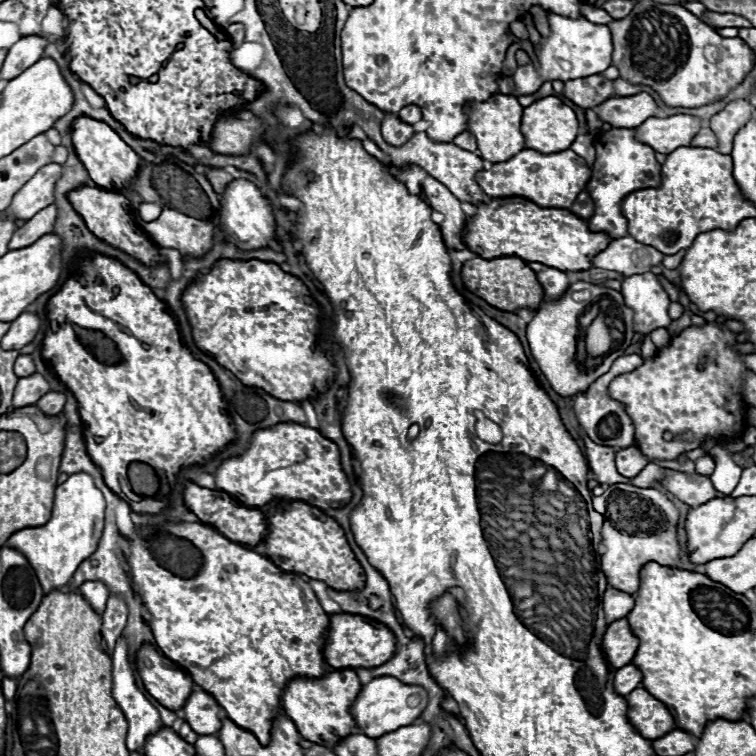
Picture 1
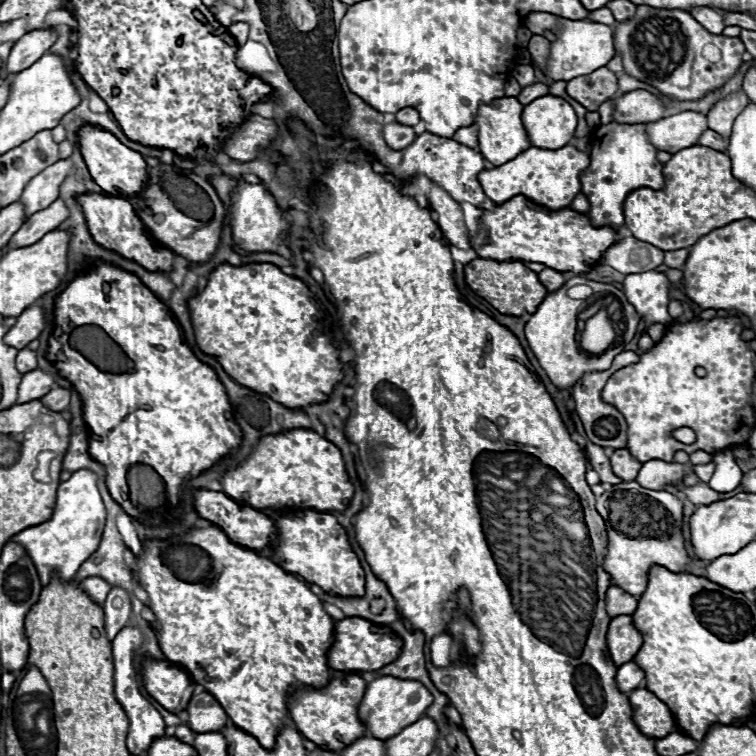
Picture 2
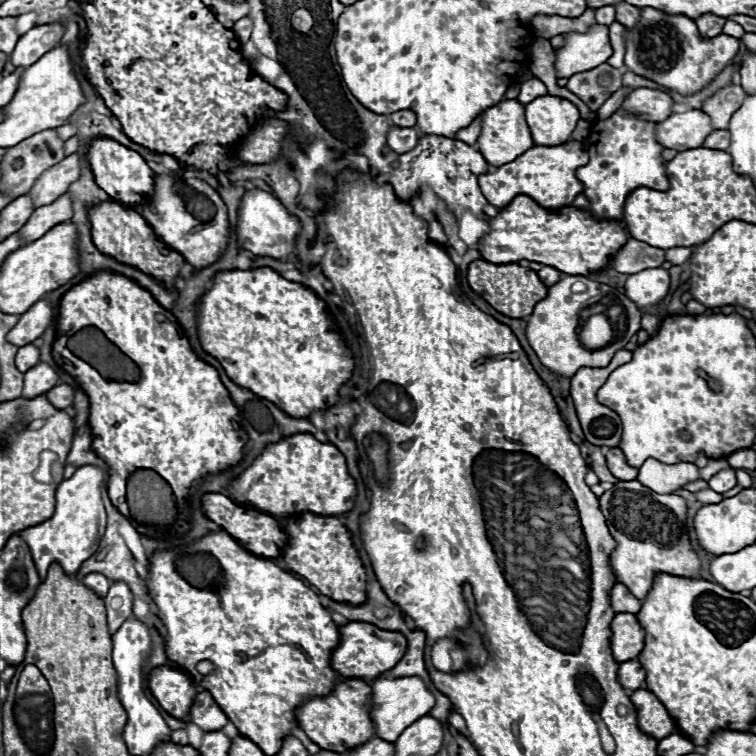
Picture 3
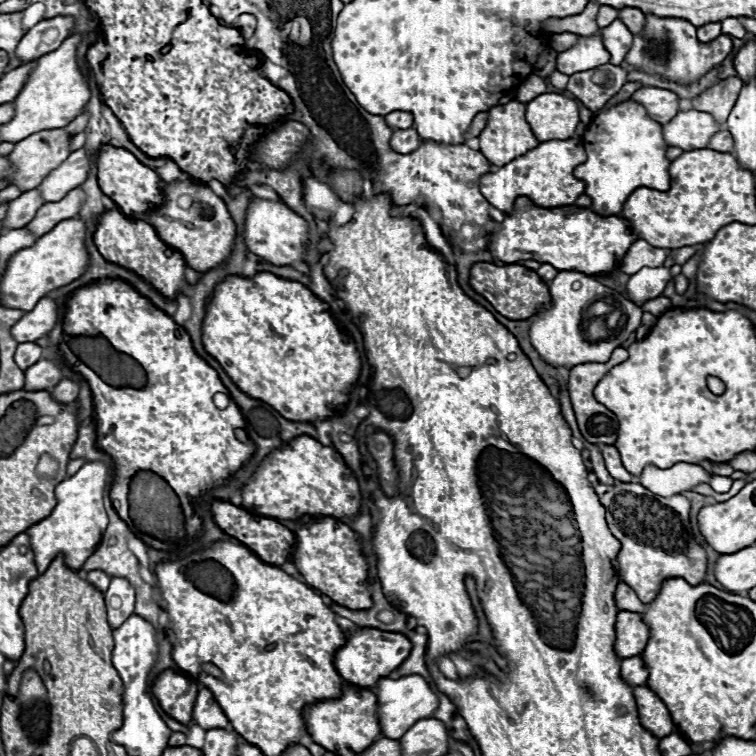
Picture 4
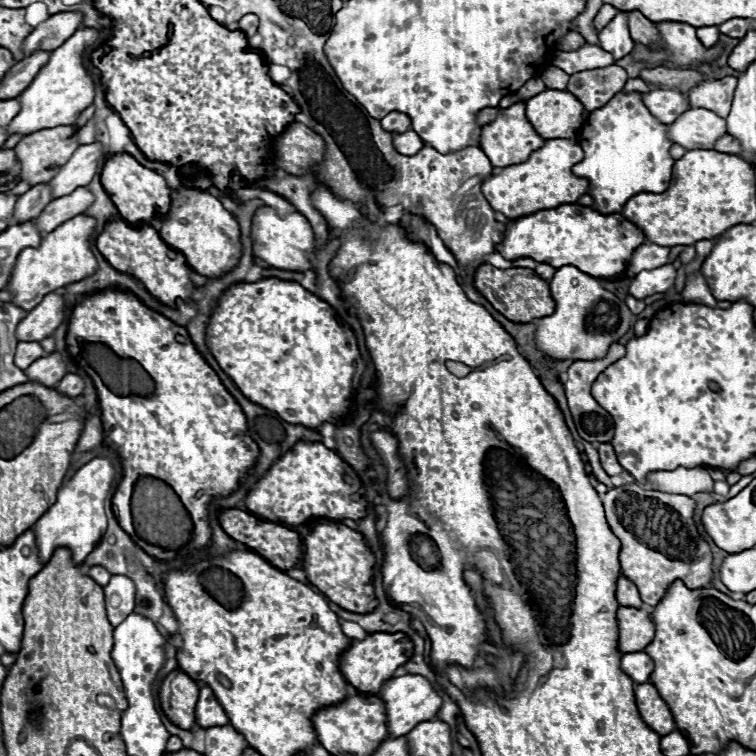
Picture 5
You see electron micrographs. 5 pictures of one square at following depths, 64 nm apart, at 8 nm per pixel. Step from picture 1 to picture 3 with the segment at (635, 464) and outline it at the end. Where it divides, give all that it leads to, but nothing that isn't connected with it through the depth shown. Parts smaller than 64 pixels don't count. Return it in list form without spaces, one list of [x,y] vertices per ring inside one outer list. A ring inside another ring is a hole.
[[[608,448],[606,452],[606,462],[610,472],[618,478],[618,480],[636,480],[636,468],[630,468],[624,460],[624,454],[620,452],[620,448]]]

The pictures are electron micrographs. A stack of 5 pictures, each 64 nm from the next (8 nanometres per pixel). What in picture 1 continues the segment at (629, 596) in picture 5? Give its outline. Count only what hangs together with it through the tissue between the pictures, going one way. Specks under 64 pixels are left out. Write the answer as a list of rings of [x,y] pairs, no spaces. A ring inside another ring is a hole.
[[[608,588],[604,592],[604,612],[606,612],[606,622],[610,624],[612,620],[620,620],[628,616],[634,608],[634,596],[620,592],[616,588]]]

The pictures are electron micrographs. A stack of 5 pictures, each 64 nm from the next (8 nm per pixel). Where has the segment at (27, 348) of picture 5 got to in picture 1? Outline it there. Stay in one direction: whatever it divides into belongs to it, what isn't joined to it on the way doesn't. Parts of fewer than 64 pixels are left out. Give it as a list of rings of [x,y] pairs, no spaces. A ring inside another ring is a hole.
[[[20,354],[14,364],[14,372],[18,376],[30,376],[34,372],[34,360],[30,354]]]

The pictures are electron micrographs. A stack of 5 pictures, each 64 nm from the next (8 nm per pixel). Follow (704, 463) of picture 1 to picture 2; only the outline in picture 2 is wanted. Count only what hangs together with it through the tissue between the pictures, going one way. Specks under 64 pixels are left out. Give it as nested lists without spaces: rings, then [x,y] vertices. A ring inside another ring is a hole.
[[[711,461],[706,464],[694,466],[694,472],[701,481],[708,483],[715,471],[715,468],[716,465]]]

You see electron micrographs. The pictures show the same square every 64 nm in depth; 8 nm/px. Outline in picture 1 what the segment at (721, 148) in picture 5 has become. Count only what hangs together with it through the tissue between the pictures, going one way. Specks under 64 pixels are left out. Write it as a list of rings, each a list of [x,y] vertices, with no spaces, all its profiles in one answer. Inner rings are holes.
[[[702,128],[702,130],[694,136],[692,144],[696,144],[698,148],[716,148],[716,146],[718,146],[718,140],[716,140],[716,136],[714,136],[714,132],[712,132],[710,128]]]

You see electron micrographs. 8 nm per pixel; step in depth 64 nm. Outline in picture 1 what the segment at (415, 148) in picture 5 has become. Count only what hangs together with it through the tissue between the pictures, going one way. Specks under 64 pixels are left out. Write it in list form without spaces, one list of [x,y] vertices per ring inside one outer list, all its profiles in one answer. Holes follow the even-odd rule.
[[[386,114],[386,118],[382,120],[382,136],[388,144],[402,146],[414,136],[414,130],[410,124],[404,124],[398,116]]]

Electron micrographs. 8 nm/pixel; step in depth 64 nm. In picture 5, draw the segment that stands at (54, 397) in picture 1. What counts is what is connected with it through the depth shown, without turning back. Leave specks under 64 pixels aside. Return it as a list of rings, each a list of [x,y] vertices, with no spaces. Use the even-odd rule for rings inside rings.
[[[66,374],[58,384],[56,384],[58,392],[64,392],[66,396],[78,396],[84,390],[84,378],[80,374]]]

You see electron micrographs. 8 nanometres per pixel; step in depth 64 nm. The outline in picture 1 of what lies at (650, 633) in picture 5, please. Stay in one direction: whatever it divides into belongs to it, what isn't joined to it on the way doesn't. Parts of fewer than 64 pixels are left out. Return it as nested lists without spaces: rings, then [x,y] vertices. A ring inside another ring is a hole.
[[[626,618],[608,624],[608,630],[604,634],[604,652],[614,668],[622,668],[624,664],[630,664],[638,650],[638,644],[640,640],[630,630]]]

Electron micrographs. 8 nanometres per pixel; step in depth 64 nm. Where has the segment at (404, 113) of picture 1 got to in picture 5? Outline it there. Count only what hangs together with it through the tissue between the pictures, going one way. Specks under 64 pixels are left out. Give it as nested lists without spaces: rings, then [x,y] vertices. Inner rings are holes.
[[[390,112],[388,116],[384,116],[380,120],[380,124],[386,132],[392,132],[392,134],[402,134],[402,132],[410,130],[410,118],[400,112]]]

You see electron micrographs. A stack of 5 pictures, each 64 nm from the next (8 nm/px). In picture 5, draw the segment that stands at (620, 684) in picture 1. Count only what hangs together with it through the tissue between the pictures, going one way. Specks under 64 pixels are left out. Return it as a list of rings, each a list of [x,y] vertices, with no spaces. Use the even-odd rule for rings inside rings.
[[[630,652],[630,654],[622,656],[622,670],[636,684],[644,684],[644,682],[648,682],[648,678],[654,670],[654,662],[646,652]]]

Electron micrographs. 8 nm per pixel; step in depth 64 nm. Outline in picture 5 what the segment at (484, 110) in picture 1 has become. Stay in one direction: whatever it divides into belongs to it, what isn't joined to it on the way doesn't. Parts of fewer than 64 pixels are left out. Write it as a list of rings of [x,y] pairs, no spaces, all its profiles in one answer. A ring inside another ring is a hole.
[[[518,102],[518,104],[512,104],[510,108],[500,110],[498,116],[490,124],[484,126],[484,132],[480,138],[480,148],[486,152],[490,162],[498,168],[504,168],[508,164],[518,164],[520,160],[528,160],[528,156],[532,152],[536,152],[536,148],[542,148],[544,144],[546,144],[546,140],[536,134],[536,130],[532,128],[532,124],[526,118],[524,102]]]

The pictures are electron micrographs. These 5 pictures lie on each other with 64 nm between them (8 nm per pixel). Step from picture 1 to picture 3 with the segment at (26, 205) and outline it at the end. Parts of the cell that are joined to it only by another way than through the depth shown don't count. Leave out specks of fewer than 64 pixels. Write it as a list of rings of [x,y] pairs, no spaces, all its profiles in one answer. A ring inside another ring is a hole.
[[[70,154],[60,164],[48,168],[48,172],[44,172],[28,192],[32,196],[34,206],[40,208],[44,204],[52,204],[54,200],[58,200],[62,194],[68,192],[70,184],[80,178],[80,172],[82,164],[78,154]]]

